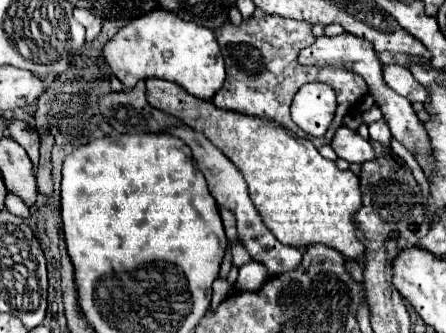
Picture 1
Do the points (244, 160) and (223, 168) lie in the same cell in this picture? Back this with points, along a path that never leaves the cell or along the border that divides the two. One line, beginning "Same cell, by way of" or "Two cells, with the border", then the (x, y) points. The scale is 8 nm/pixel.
Two cells, with the border (186, 126), (206, 136), (240, 170), (244, 180), (247, 182), (252, 202), (256, 205), (264, 224), (274, 234)

